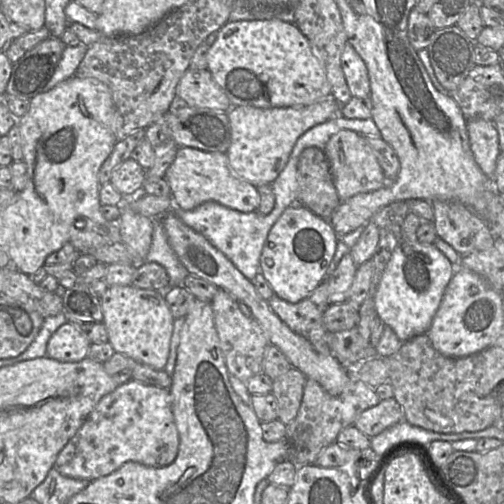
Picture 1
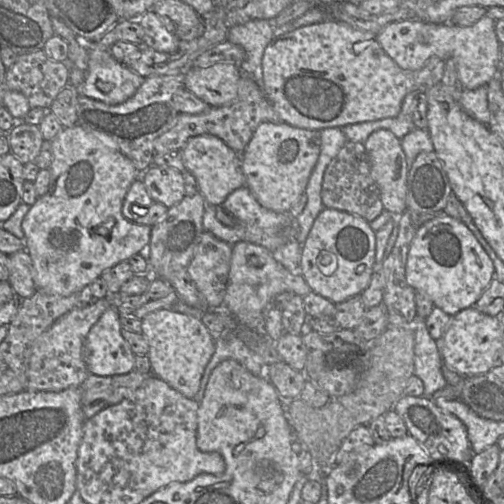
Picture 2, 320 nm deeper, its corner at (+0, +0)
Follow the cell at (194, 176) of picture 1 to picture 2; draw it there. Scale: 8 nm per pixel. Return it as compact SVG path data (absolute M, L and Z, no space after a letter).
M211 134L195 136L188 139L180 151L185 168L193 175L199 192L210 205L221 206L230 193L246 185L240 155L220 138Z

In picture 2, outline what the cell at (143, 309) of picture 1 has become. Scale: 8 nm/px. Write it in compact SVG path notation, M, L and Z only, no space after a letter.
M160 309L149 313L142 321L142 334L149 350L151 372L187 398L195 398L206 366L215 352L215 339L196 317L173 310Z

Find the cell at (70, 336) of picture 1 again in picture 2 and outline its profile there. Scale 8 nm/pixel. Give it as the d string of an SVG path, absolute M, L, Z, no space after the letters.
M114 304L88 332L83 357L90 374L116 376L135 369L135 354L121 334L120 313Z

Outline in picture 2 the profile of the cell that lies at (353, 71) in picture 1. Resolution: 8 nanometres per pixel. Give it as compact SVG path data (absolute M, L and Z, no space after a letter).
M486 14L467 27L449 22L433 24L421 20L399 21L385 26L376 34L376 39L387 55L404 70L418 70L432 56L443 61L452 59L462 87L474 90L486 86L502 68L499 61L501 44L494 25L495 21Z

